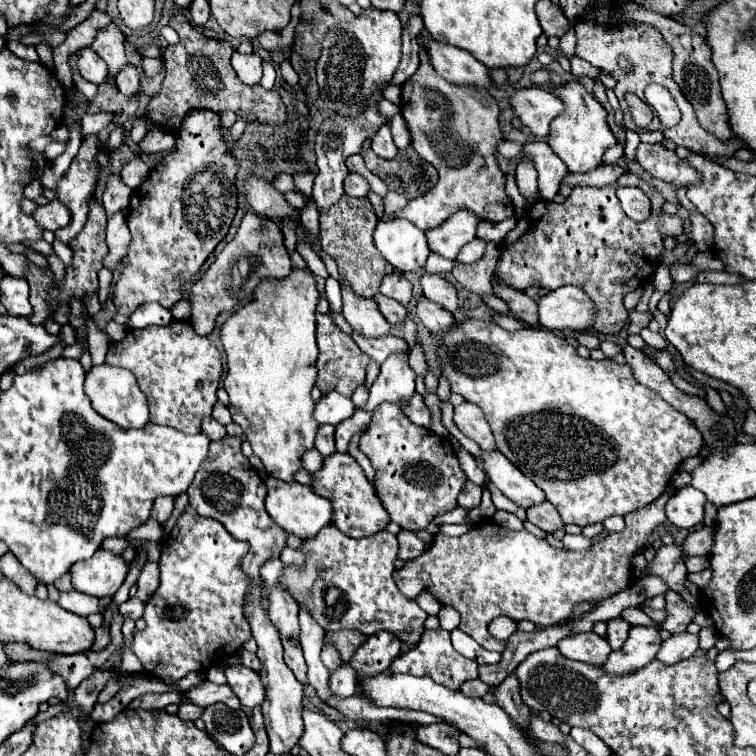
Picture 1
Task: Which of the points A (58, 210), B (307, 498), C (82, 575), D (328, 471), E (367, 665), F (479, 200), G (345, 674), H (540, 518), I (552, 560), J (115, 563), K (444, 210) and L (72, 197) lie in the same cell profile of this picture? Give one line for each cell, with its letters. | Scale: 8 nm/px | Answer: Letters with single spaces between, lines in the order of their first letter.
A
B
C J
D
E
F K
G
H
I
L

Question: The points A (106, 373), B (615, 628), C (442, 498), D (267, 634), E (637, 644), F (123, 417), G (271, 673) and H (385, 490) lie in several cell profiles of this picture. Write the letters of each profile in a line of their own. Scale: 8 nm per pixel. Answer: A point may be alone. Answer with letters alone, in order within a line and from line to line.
A F
B
C H
D G
E

